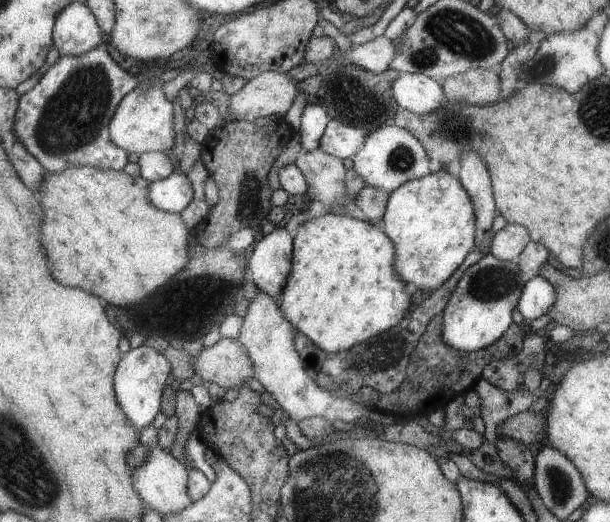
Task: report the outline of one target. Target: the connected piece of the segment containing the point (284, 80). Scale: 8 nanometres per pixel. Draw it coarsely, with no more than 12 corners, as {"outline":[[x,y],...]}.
{"outline":[[264,71],[232,95],[223,115],[253,122],[288,112],[296,82]]}

